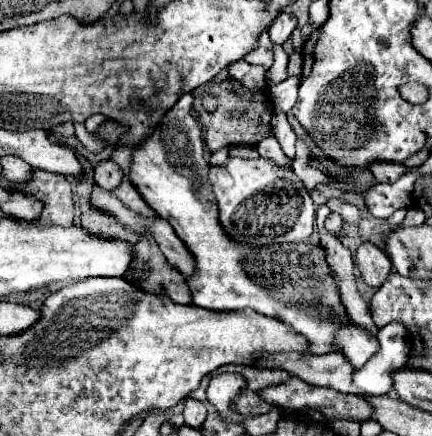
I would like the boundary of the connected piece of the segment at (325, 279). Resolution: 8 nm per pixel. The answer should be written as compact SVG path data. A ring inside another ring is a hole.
M183 94L171 110L161 118L159 126L151 132L143 142L129 146L131 148L131 166L129 180L139 190L141 198L155 210L155 214L167 220L175 234L183 240L183 244L194 255L195 272L189 278L189 288L193 294L193 304L209 310L239 310L253 308L259 314L267 314L287 322L287 326L295 328L297 334L307 338L309 354L329 354L335 352L335 330L347 322L345 306L339 298L339 290L331 276L331 270L325 260L325 248L321 244L309 246L299 242L289 244L269 244L269 246L251 246L243 242L235 242L229 234L219 226L219 208L209 182L209 160L205 158L205 140L203 126L193 116L193 96Z

